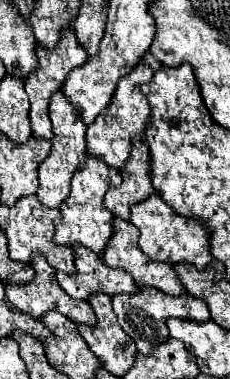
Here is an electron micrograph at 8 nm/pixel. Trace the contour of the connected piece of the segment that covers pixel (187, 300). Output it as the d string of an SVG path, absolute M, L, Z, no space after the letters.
M141 287L133 295L113 295L113 311L115 311L117 321L123 327L123 331L135 341L137 349L143 355L149 355L157 345L161 345L169 339L167 319L177 317L177 319L189 319L189 321L197 321L197 323L205 323L211 319L209 309L201 299L195 299L189 293L185 293L181 297L171 297L153 287Z

